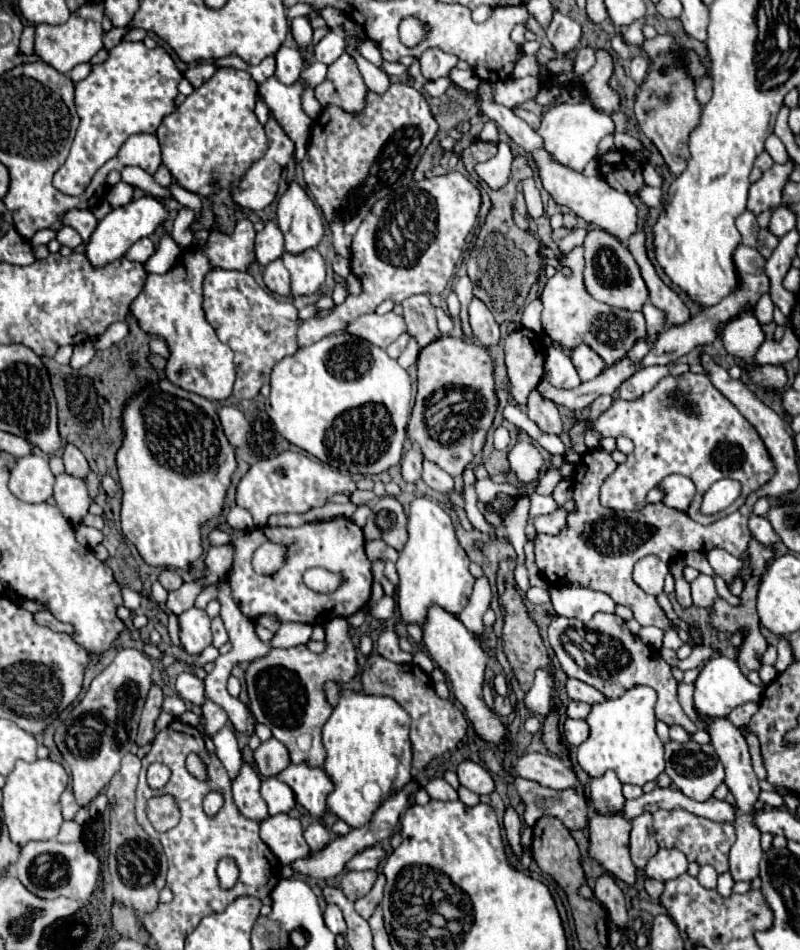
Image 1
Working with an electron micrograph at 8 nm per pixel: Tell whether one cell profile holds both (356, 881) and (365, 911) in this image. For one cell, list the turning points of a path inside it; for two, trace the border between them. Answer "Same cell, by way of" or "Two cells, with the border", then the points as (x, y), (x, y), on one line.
Two cells, with the border (355, 902), (358, 898), (363, 898), (370, 892), (372, 886), (376, 883), (378, 871)

